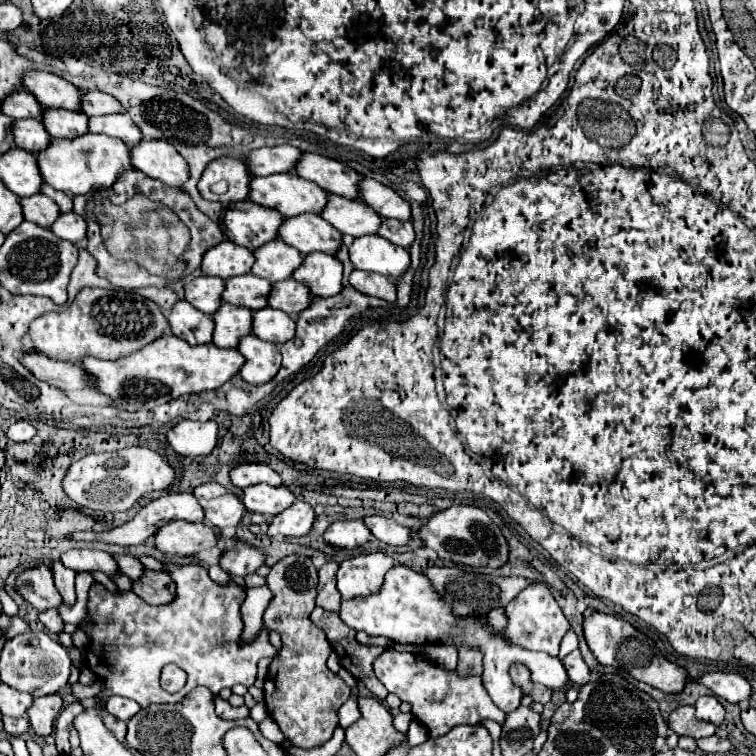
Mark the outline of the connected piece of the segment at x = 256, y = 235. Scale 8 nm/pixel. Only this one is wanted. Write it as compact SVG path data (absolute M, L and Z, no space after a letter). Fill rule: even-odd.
M234 202L224 208L222 230L224 234L250 250L258 250L266 242L278 238L278 228L284 222L284 216L278 210L258 206L252 202Z

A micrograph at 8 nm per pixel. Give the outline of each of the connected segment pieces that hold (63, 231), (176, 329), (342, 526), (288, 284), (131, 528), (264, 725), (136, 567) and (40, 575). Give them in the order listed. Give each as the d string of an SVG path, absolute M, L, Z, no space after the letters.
M66 212L66 214L60 214L60 218L50 226L52 232L58 236L58 238L64 238L68 242L74 242L78 244L80 240L86 238L86 220L74 212Z
M180 300L172 308L172 312L168 316L168 322L170 322L172 334L186 340L190 346L212 342L212 332L214 332L212 316L196 310L186 300Z
M342 520L328 526L324 532L324 540L330 546L342 548L342 550L354 550L368 542L370 530L360 520Z
M294 278L276 282L272 286L272 308L278 308L290 316L298 316L302 310L306 310L312 304L312 294L308 288Z
M166 494L158 500L152 500L150 504L146 504L144 508L138 510L138 514L126 522L124 526L106 530L106 532L74 532L70 534L66 540L78 540L78 542L104 542L104 544L118 544L118 546L138 546L142 542L146 542L148 534L152 534L152 528L161 528L170 520L186 520L186 522L202 522L204 520L204 510L198 504L194 494Z
M271 716L266 717L258 725L258 727L259 727L260 732L265 738L267 738L268 740L276 744L281 744L282 741L285 739L279 726L276 724L276 722Z
M114 554L114 558L116 558L116 562L120 562L122 574L130 576L132 580L138 580L138 578L144 576L146 566L144 566L138 558L134 558L134 556L124 556L124 554Z
M42 564L38 568L22 572L16 578L16 586L18 586L18 592L40 612L58 608L62 604L60 592L54 586L54 576L50 566Z

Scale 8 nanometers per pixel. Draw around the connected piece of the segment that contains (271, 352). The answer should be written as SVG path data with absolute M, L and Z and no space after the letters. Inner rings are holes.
M254 334L240 340L238 352L246 358L244 366L240 368L240 376L250 384L270 382L282 366L280 348L272 342L256 338Z

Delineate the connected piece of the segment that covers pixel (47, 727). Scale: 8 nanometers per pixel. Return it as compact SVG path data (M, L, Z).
M58 694L48 698L36 698L28 708L28 720L32 720L32 728L38 736L50 736L54 732L54 722L64 708L64 700Z

